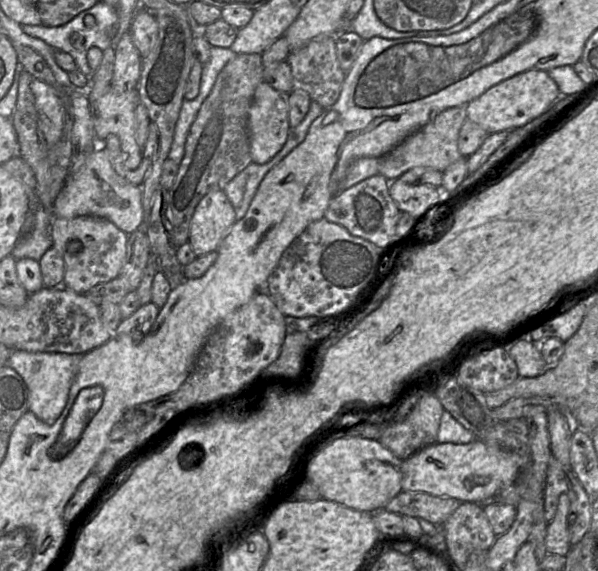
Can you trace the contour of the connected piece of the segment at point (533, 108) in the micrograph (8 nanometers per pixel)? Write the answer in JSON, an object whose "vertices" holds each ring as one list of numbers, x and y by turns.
{"vertices":[[527,70,518,73,492,86,478,98,467,104,467,119,478,124,488,134,509,131,521,127,546,112,559,98,560,91,556,82,543,70]]}

